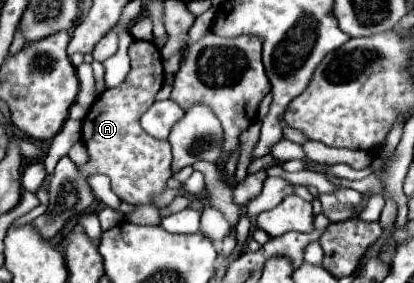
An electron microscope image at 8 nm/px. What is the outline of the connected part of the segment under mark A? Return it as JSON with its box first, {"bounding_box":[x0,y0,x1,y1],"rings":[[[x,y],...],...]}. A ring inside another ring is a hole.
{"bounding_box":[79,40,171,204],"rings":[[[133,40],[129,46],[129,58],[131,58],[131,70],[127,78],[115,86],[107,88],[91,106],[89,114],[83,120],[83,142],[89,150],[89,162],[79,166],[85,176],[91,174],[105,174],[111,178],[111,188],[119,196],[119,200],[129,202],[129,204],[151,204],[153,194],[159,194],[165,190],[165,182],[171,178],[171,146],[169,142],[159,142],[157,138],[149,136],[141,126],[139,118],[147,108],[155,102],[155,94],[163,86],[163,64],[161,64],[161,54],[153,42],[147,40]]]}

